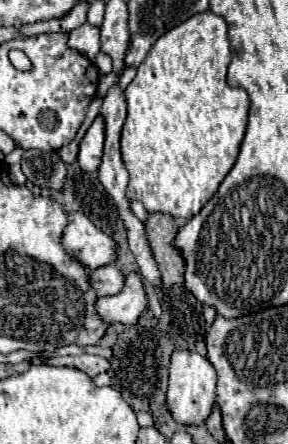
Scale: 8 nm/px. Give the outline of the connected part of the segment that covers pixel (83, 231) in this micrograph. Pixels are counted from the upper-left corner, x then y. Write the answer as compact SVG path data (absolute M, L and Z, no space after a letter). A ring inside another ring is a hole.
M69 212L67 220L69 220L69 224L63 230L61 244L63 244L63 248L65 248L65 252L69 256L73 256L75 260L79 260L87 270L97 270L99 266L111 264L115 260L115 242L107 234L103 234L101 230L97 230L93 226L93 222L85 214L81 214L81 212Z

